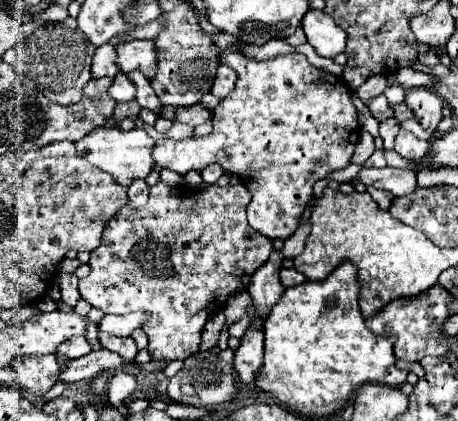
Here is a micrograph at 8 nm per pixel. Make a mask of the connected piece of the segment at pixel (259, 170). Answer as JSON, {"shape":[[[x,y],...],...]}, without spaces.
{"shape":[[[236,48],[222,52],[220,62],[230,66],[236,74],[236,88],[220,100],[212,110],[212,134],[204,138],[186,140],[158,140],[152,148],[154,162],[160,168],[168,168],[176,174],[190,170],[202,172],[210,164],[220,164],[224,172],[240,176],[240,182],[250,190],[252,202],[248,204],[248,224],[268,238],[290,238],[298,228],[298,218],[304,208],[312,202],[312,186],[326,178],[330,172],[346,168],[354,154],[354,146],[360,138],[358,112],[352,104],[352,90],[342,82],[340,76],[332,76],[324,70],[314,68],[302,54],[276,56],[264,62],[242,56]]]}

